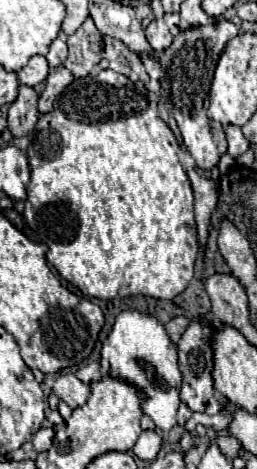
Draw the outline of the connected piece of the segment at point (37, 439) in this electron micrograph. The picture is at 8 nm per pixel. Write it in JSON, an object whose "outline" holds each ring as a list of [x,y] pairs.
{"outline":[[[40,428],[40,432],[36,432],[36,436],[32,438],[34,450],[36,452],[44,452],[52,446],[52,438],[54,438],[54,430],[52,428]]]}

